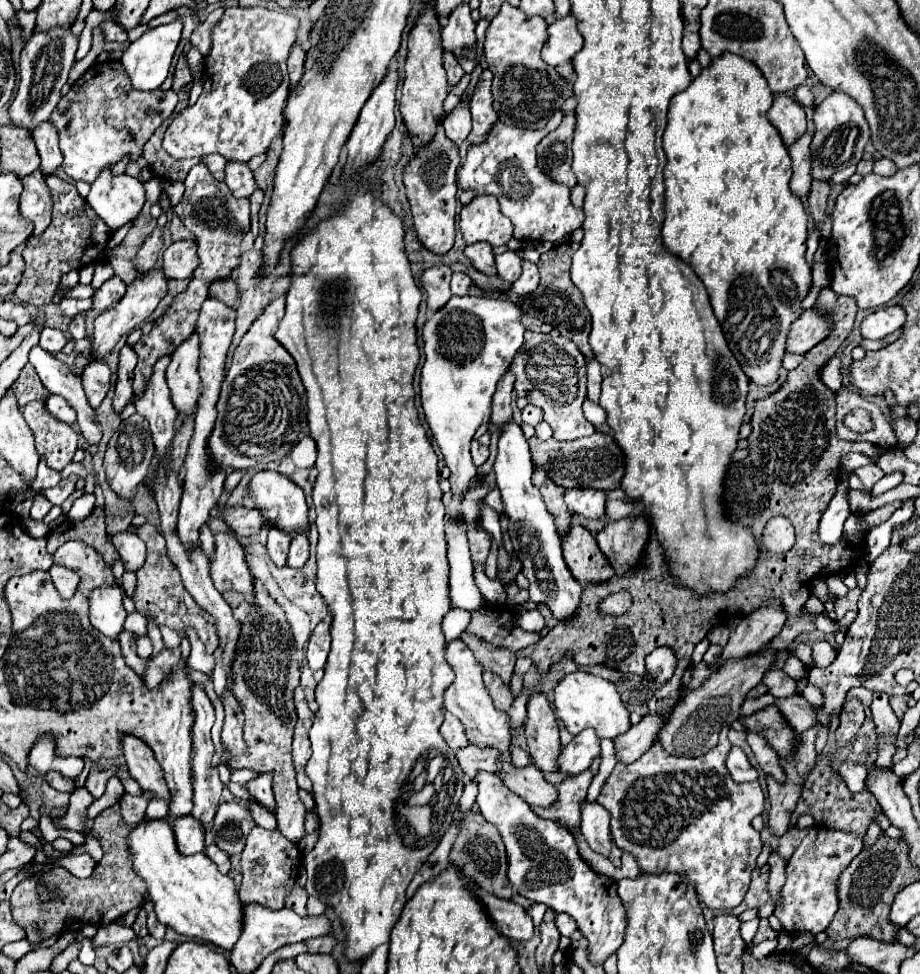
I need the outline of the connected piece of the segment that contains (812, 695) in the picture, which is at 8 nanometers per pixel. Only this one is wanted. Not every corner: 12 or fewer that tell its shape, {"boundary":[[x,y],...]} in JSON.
{"boundary":[[806,684],[802,696],[812,706],[822,706],[822,692]]}

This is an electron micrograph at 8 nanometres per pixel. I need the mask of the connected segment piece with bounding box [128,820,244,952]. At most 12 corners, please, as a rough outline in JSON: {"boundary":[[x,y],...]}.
{"boundary":[[168,820],[128,846],[158,920],[230,952],[244,920],[234,880],[182,856]]}

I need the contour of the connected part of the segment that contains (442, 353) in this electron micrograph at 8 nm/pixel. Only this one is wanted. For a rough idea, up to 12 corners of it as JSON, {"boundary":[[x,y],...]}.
{"boundary":[[454,296],[422,328],[422,408],[450,470],[450,600],[486,606],[462,500],[470,440],[524,340],[514,300]]}

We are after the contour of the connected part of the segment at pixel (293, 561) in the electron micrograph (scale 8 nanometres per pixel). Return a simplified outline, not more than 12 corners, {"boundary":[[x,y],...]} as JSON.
{"boundary":[[296,536],[290,544],[288,566],[300,568],[310,556],[306,536]]}

